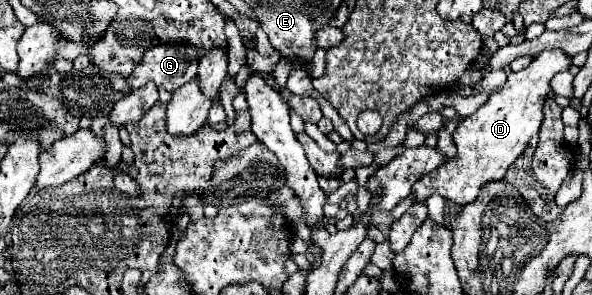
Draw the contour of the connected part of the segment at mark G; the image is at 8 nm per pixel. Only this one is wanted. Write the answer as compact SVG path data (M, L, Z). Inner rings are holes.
M156 45L156 47L148 49L148 53L144 53L140 65L136 65L134 73L128 77L128 83L132 89L140 89L148 81L154 81L156 87L162 87L166 91L174 91L180 85L184 85L196 77L198 61L200 61L198 51L194 51L188 45Z

